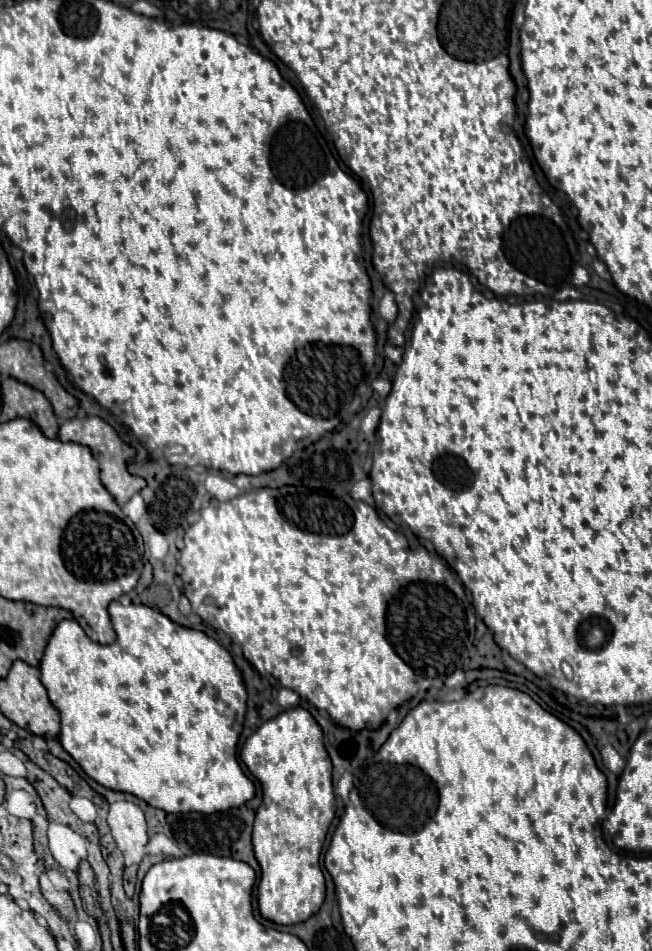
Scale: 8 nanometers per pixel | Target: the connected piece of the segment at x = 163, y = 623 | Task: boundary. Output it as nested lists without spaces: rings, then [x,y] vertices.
[[[113,601],[108,612],[116,633],[116,640],[112,646],[100,646],[96,642],[92,642],[84,630],[80,628],[80,624],[76,620],[62,620],[50,642],[46,648],[46,654],[42,658],[40,664],[40,672],[42,672],[42,684],[48,690],[48,698],[52,702],[52,706],[60,712],[60,724],[62,724],[62,732],[60,732],[60,744],[62,748],[80,764],[80,768],[100,786],[108,788],[108,790],[116,790],[116,792],[128,792],[134,794],[136,798],[148,802],[154,808],[160,808],[164,812],[172,812],[172,814],[182,814],[182,812],[202,812],[202,814],[214,814],[214,812],[224,812],[230,808],[238,808],[244,802],[248,802],[254,796],[254,784],[250,778],[244,776],[238,760],[236,760],[236,744],[242,732],[242,724],[244,724],[244,714],[246,714],[246,688],[242,682],[240,672],[234,666],[232,656],[212,638],[208,638],[202,632],[196,630],[188,630],[182,628],[174,622],[170,622],[166,616],[158,614],[156,610],[148,608],[148,606],[122,606],[120,602]]]

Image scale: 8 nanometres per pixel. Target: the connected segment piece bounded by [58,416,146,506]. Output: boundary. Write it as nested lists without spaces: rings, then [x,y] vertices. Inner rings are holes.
[[[86,416],[86,418],[72,418],[72,420],[66,420],[62,426],[60,426],[60,432],[58,432],[58,438],[62,442],[76,442],[76,444],[82,444],[82,446],[88,446],[92,450],[92,456],[98,460],[98,470],[100,470],[100,480],[104,484],[104,488],[112,494],[112,498],[116,500],[118,506],[124,506],[134,494],[138,494],[146,482],[142,478],[136,478],[132,474],[128,474],[126,470],[126,460],[134,456],[134,450],[128,448],[120,438],[118,434],[114,432],[112,426],[108,426],[102,418],[98,416]]]

